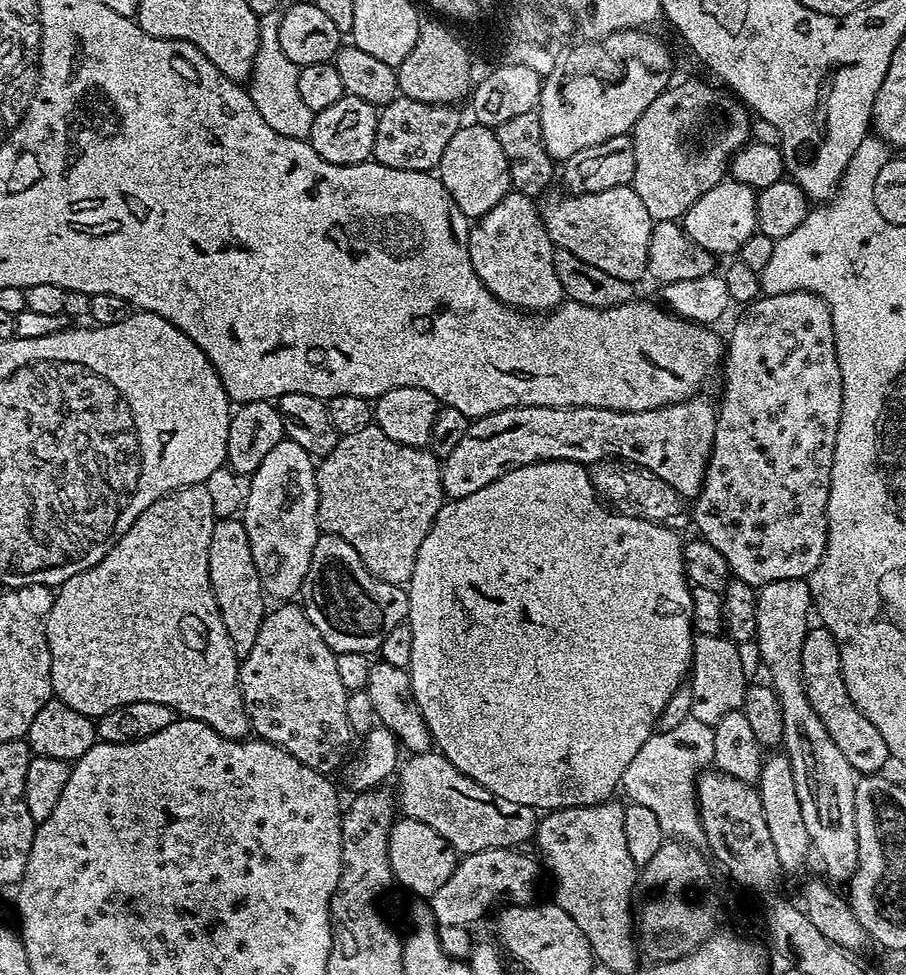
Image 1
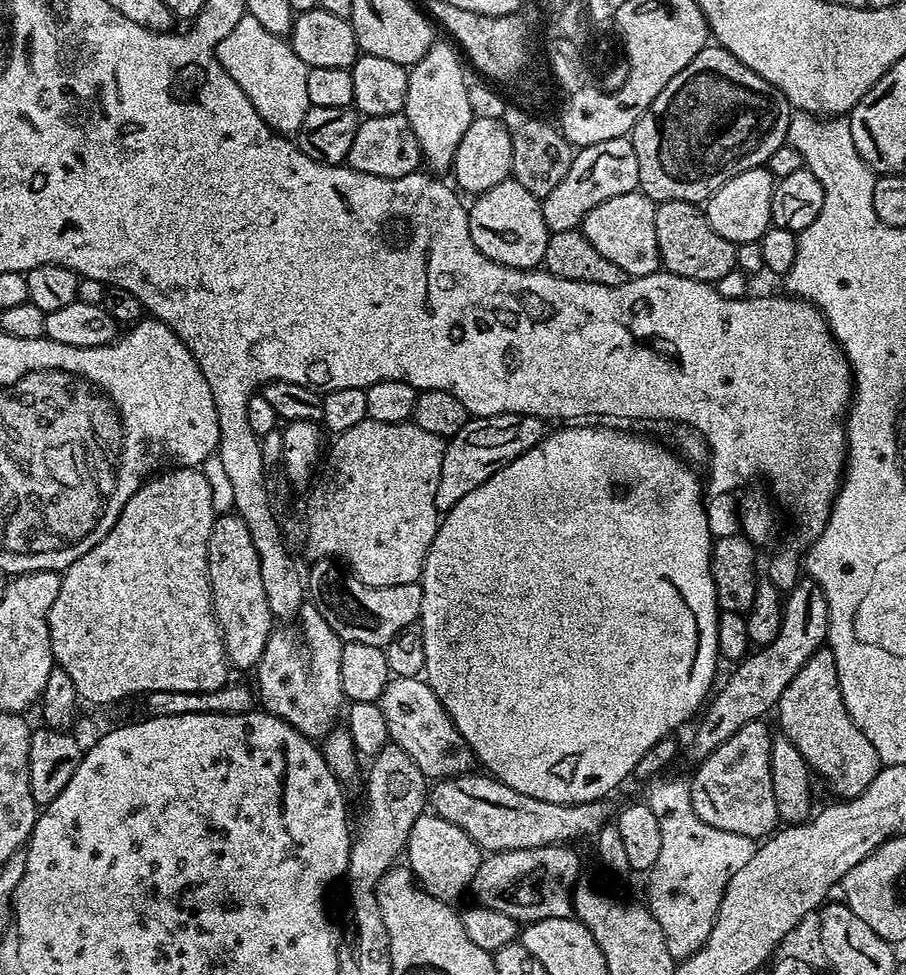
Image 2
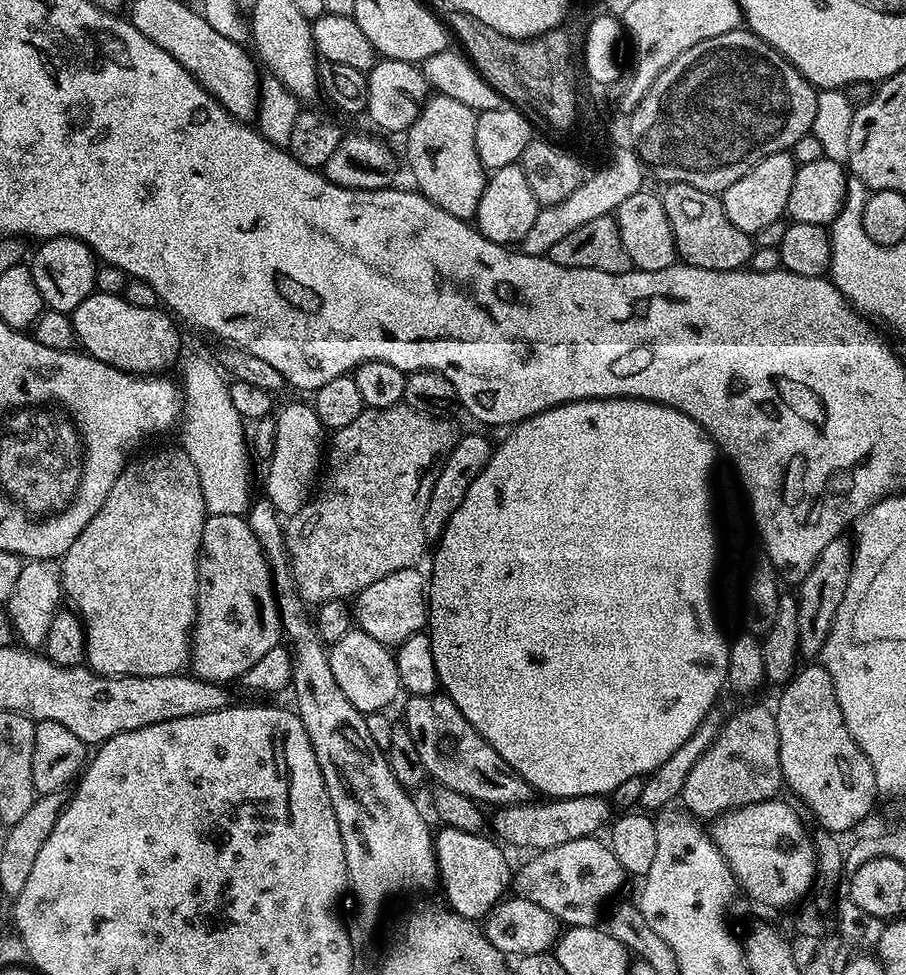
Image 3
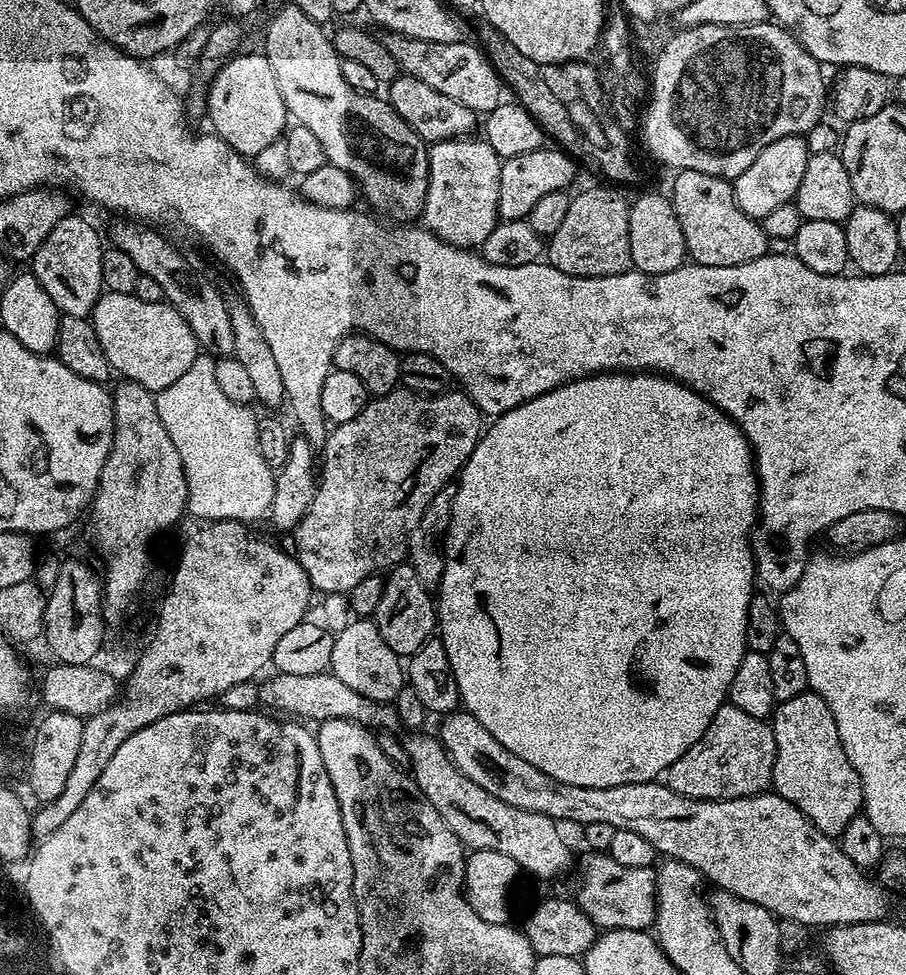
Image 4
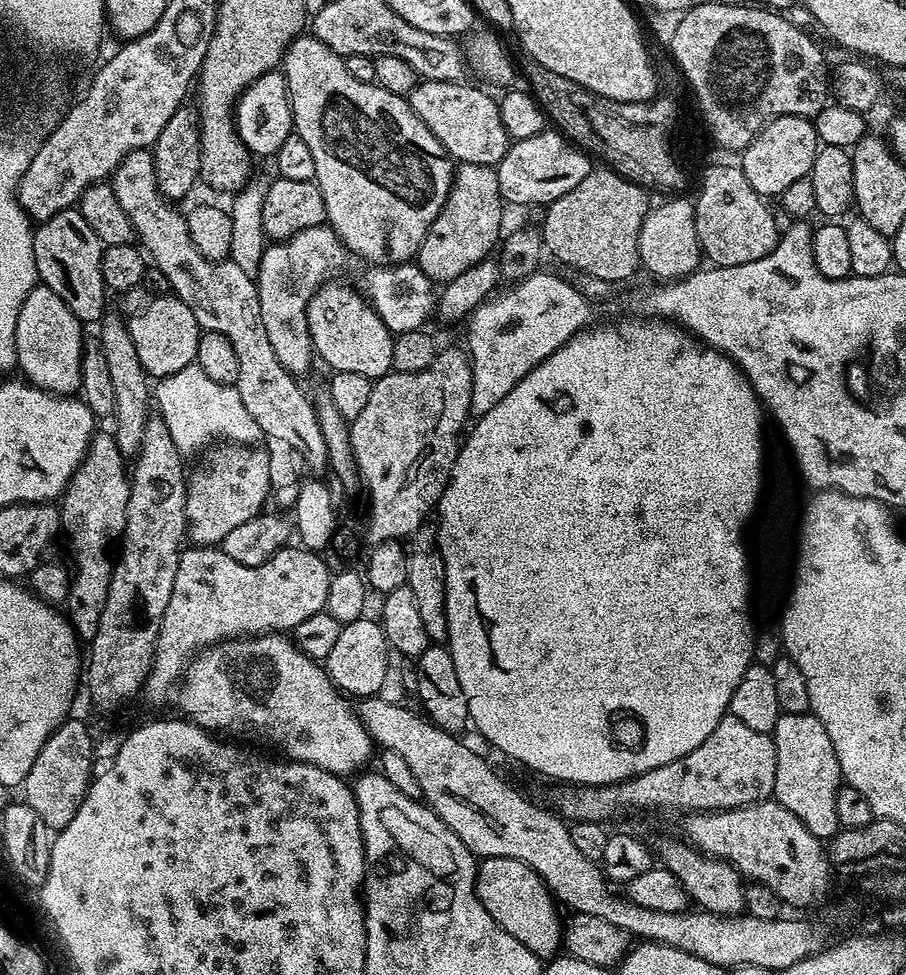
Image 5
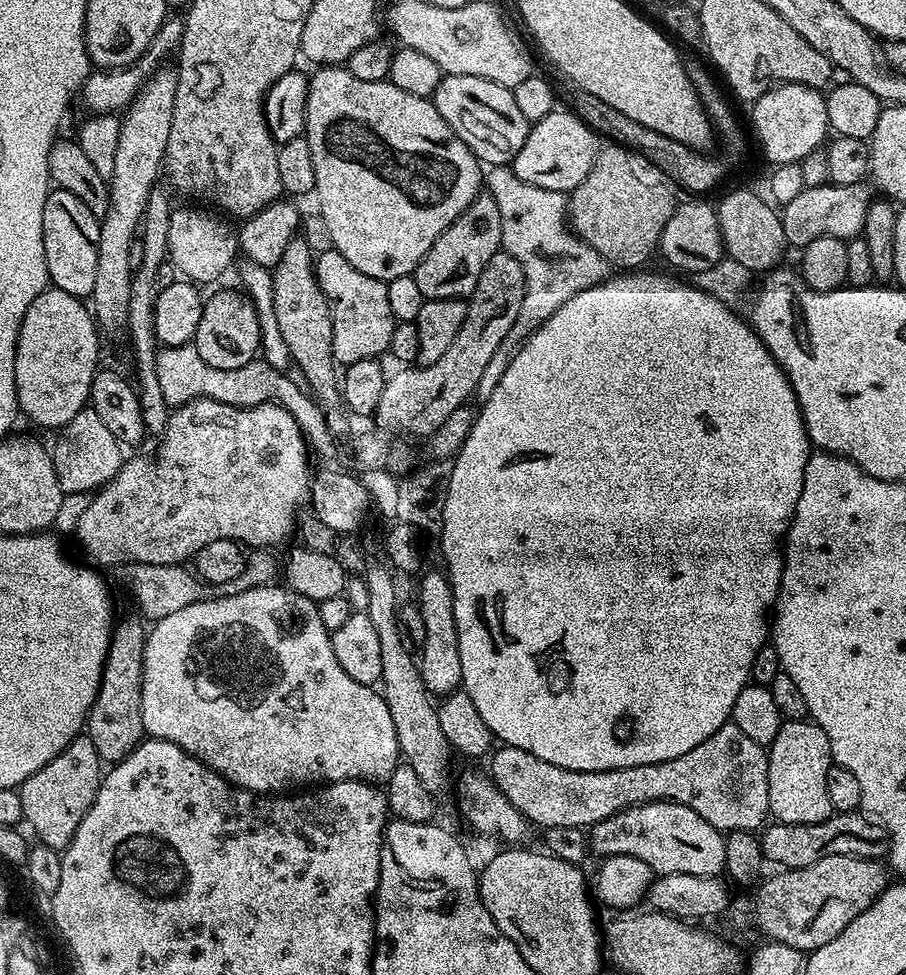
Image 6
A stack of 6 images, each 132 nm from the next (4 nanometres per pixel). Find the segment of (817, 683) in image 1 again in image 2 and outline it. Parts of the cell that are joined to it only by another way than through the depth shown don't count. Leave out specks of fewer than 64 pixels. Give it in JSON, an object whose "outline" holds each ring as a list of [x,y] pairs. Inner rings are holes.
{"outline":[[[825,646],[810,654],[810,662],[806,662],[806,666],[802,666],[802,670],[794,674],[794,682],[790,682],[786,690],[782,690],[782,698],[776,704],[774,712],[775,715],[780,715],[779,731],[786,738],[790,738],[794,746],[798,746],[802,758],[806,758],[808,767],[837,792],[840,800],[852,800],[858,794],[862,794],[862,790],[866,790],[866,786],[870,786],[870,782],[874,782],[874,778],[880,773],[882,765],[874,746],[870,746],[870,738],[866,738],[866,734],[858,730],[858,726],[846,710],[846,702],[842,698],[838,682],[838,666],[834,662],[831,648]]]}

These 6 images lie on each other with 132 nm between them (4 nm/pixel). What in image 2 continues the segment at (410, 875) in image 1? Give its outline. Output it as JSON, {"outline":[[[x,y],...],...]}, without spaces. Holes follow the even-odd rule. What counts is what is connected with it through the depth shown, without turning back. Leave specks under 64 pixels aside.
{"outline":[[[435,814],[419,816],[410,830],[410,838],[406,845],[407,867],[416,875],[416,881],[430,895],[439,900],[456,902],[463,892],[472,887],[476,871],[480,869],[482,850],[477,846],[466,830],[454,826],[454,822],[446,822],[446,818]]]}

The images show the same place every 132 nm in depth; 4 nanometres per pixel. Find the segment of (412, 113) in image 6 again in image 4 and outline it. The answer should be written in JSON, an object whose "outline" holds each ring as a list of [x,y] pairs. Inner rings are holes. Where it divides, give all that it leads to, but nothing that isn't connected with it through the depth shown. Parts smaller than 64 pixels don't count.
{"outline":[[[288,2],[273,14],[264,32],[262,51],[274,66],[274,78],[278,78],[289,117],[318,137],[325,161],[350,174],[373,213],[385,212],[396,222],[415,221],[412,219],[423,213],[428,189],[425,141],[398,118],[387,99],[379,100],[379,95],[359,92],[346,83],[331,35],[318,22],[310,22],[295,2]]]}

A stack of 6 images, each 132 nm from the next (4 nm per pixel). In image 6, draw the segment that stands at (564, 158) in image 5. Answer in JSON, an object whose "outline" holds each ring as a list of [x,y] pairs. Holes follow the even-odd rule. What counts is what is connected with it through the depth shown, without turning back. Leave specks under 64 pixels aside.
{"outline":[[[554,110],[546,114],[546,118],[535,121],[528,129],[526,142],[522,142],[522,150],[513,158],[510,165],[514,174],[522,178],[522,182],[530,182],[530,186],[542,186],[542,190],[558,190],[559,192],[570,194],[590,174],[590,166],[594,166],[594,158],[598,151],[598,137],[586,122],[582,122],[575,111],[560,112]]]}

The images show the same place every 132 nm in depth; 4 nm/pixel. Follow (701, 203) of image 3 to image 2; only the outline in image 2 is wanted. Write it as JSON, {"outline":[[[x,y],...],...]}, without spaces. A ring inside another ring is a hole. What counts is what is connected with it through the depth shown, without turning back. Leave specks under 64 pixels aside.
{"outline":[[[681,200],[659,201],[654,214],[654,230],[658,234],[660,262],[665,272],[715,285],[717,280],[737,269],[736,245],[716,233],[707,215],[695,204]]]}

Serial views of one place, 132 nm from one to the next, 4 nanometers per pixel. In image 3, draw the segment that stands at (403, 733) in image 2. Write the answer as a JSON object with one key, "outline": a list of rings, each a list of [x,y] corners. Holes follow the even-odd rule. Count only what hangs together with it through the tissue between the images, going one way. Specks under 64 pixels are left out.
{"outline":[[[448,695],[408,696],[405,701],[402,722],[410,730],[410,738],[414,738],[414,750],[418,750],[418,758],[422,758],[425,773],[431,779],[433,776],[439,787],[469,796],[484,806],[526,804],[533,799],[534,789],[526,782],[526,778],[522,778],[522,774],[518,774],[518,770],[514,770],[514,766],[510,766],[510,762],[506,762],[506,758],[502,758],[502,754],[498,754],[498,750],[494,750],[494,746],[490,746],[490,742],[486,742],[486,738],[482,738],[482,734],[478,734],[470,722],[466,722],[462,710],[454,706]]]}

